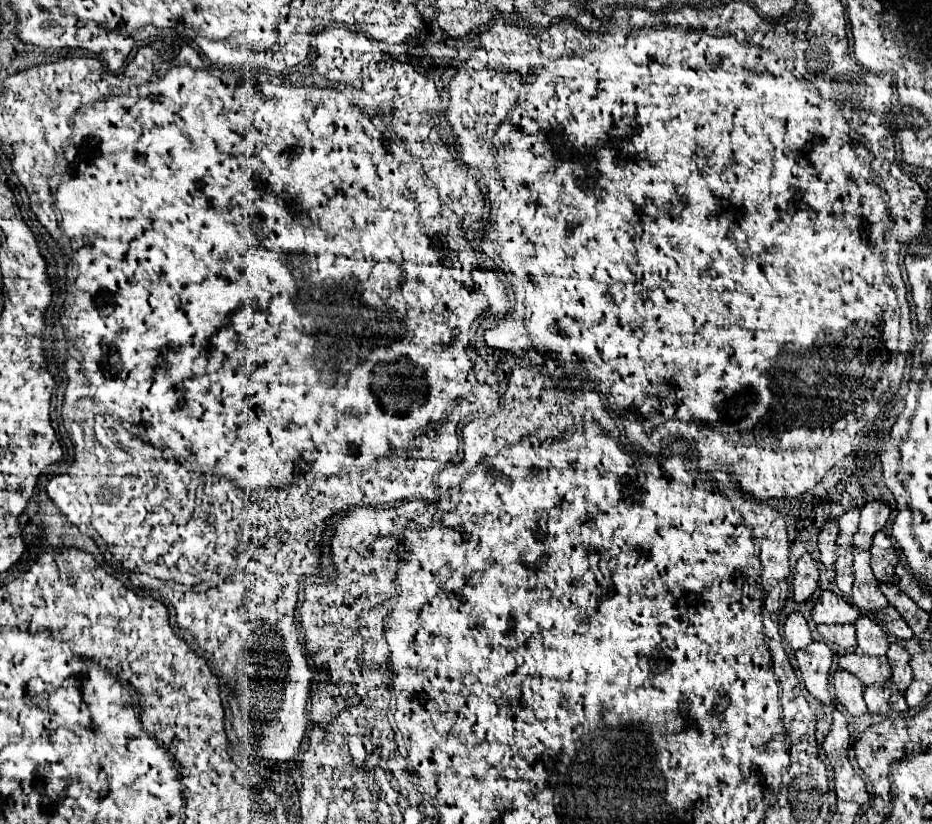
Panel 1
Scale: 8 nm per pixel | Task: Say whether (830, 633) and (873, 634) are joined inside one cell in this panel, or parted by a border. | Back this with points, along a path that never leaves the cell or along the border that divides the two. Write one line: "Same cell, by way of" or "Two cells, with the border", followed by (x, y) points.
Two cells, with the border (855, 624), (858, 641), (857, 649)

